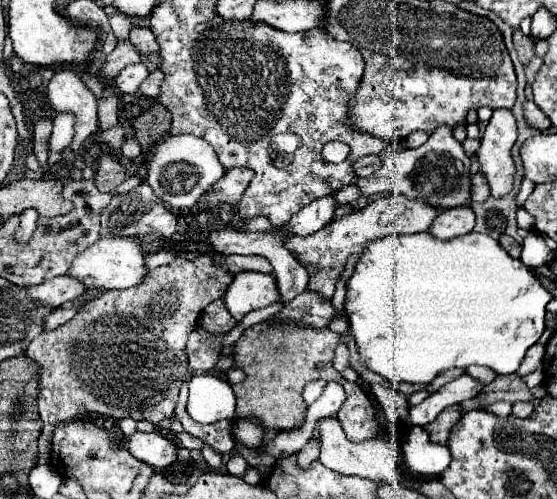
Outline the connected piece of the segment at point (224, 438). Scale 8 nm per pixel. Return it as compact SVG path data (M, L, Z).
M181 387L179 393L179 401L175 405L173 417L181 421L185 433L201 439L203 443L207 443L209 447L213 447L217 453L227 455L235 449L235 443L231 439L231 431L229 431L229 421L219 421L219 425L201 425L197 421L193 421L185 409L187 403L187 387Z

